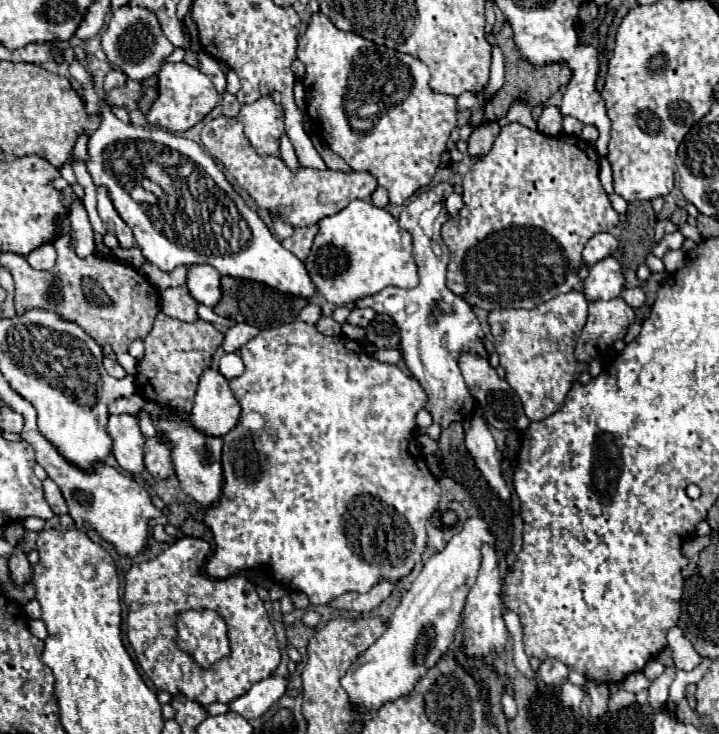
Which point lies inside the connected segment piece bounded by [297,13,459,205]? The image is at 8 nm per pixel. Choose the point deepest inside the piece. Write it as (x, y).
(373, 106)

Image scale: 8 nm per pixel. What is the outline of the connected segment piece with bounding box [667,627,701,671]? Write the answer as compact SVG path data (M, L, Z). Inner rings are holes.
M673 627L667 635L669 647L673 651L673 659L675 659L675 667L677 669L695 669L701 663L701 655L691 647L691 641L683 635L683 631L679 627Z

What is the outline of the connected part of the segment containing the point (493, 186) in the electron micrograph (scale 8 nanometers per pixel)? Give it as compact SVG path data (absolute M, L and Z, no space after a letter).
M509 123L501 129L499 137L493 143L493 149L477 159L477 163L467 171L465 175L465 187L463 187L463 207L457 213L457 217L449 219L443 227L441 227L441 235L443 235L443 243L447 243L449 247L449 271L447 271L447 287L463 297L465 301L469 301L473 307L481 307L487 311L495 311L495 309L531 309L537 307L549 299L553 299L559 293L567 293L571 289L579 289L581 287L581 279L579 279L579 267L581 267L581 251L585 247L585 243L589 241L589 237L593 237L595 233L601 231L609 231L611 227L615 227L619 223L619 215L617 211L611 207L609 195L603 191L601 181L599 181L599 153L595 151L593 145L589 145L587 141L575 137L575 135L561 135L561 137L547 137L541 131L531 131L519 123Z

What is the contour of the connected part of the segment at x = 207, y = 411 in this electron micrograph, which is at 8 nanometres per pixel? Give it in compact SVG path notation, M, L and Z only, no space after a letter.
M207 369L199 379L195 403L187 421L205 435L223 437L239 421L239 411L241 407L227 379L217 369Z

